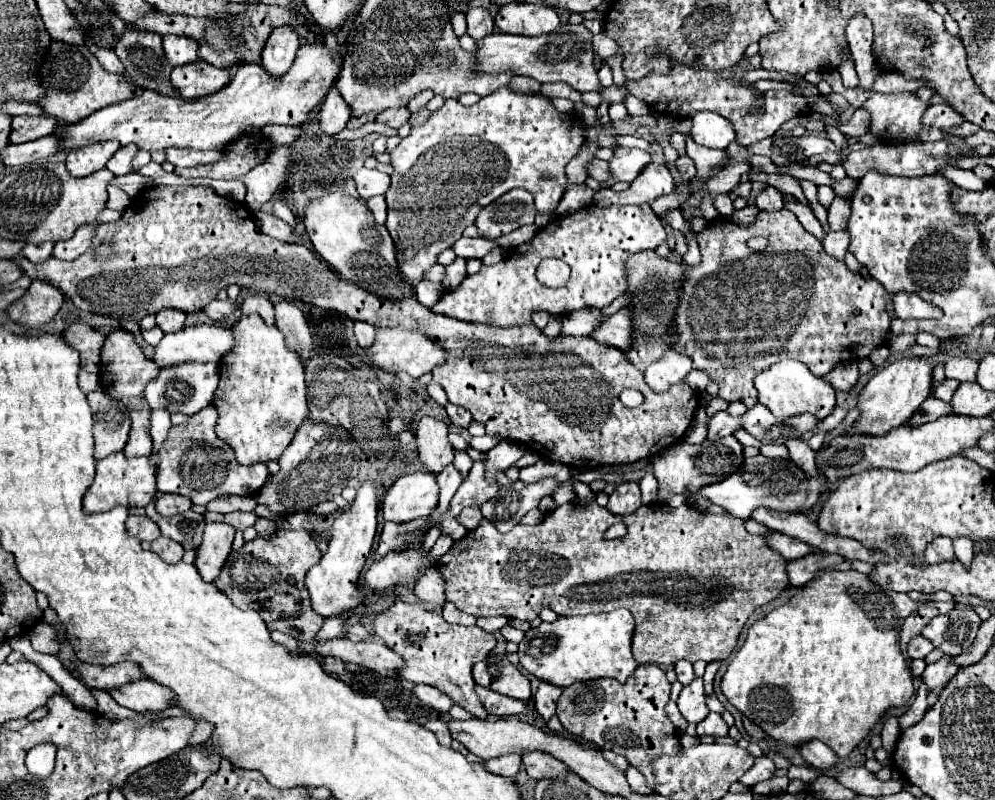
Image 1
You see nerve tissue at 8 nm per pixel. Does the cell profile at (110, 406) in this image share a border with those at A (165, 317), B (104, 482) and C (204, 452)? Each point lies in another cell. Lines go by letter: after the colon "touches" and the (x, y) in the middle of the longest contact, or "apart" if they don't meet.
A: apart
B: touches (109, 454)
C: apart

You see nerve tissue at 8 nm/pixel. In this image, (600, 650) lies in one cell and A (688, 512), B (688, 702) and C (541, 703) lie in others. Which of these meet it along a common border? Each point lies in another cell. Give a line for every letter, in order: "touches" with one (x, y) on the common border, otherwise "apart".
A: touches (613, 610)
B: apart
C: touches (551, 682)

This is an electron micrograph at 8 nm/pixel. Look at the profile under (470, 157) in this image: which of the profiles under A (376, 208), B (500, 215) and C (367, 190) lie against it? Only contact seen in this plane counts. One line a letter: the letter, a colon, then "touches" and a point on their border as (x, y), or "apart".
A: touches (387, 209)
B: touches (507, 192)
C: touches (389, 185)

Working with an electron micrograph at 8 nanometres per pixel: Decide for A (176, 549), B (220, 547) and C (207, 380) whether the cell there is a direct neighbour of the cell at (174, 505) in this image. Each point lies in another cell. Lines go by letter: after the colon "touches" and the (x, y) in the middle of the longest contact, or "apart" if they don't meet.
A: apart
B: apart
C: apart

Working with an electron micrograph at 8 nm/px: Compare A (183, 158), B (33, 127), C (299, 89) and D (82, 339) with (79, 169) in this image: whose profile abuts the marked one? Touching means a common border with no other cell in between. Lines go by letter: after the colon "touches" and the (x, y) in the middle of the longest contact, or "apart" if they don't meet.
A: apart
B: apart
C: touches (96, 142)
D: apart

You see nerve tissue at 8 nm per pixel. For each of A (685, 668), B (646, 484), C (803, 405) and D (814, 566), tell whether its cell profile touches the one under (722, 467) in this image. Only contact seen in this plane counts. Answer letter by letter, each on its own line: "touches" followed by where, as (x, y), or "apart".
A: apart
B: touches (657, 485)
C: apart
D: apart

